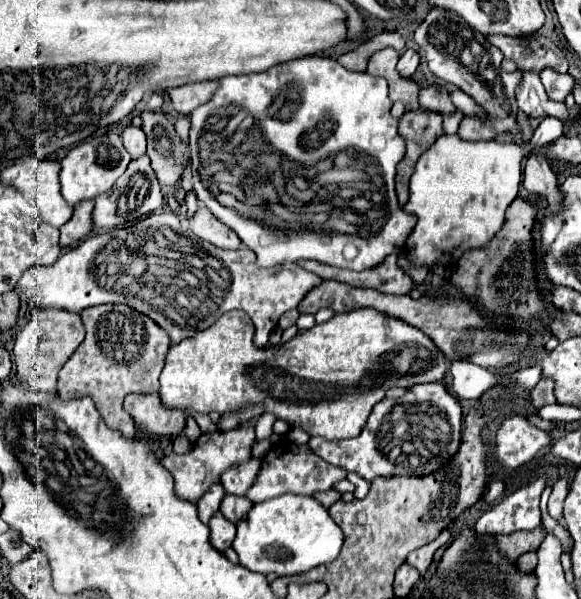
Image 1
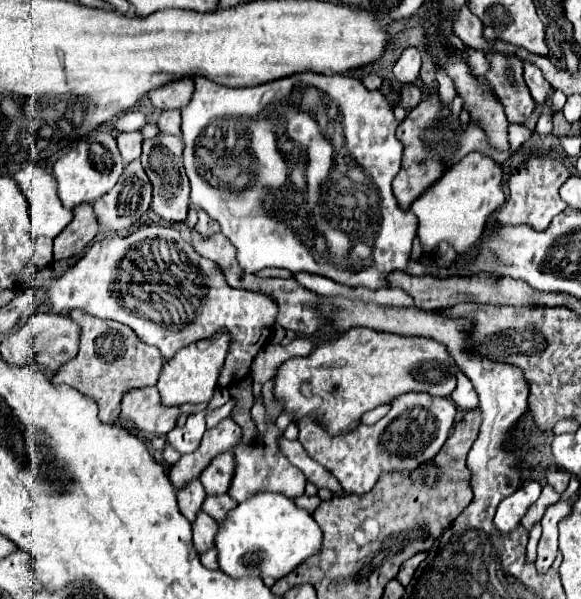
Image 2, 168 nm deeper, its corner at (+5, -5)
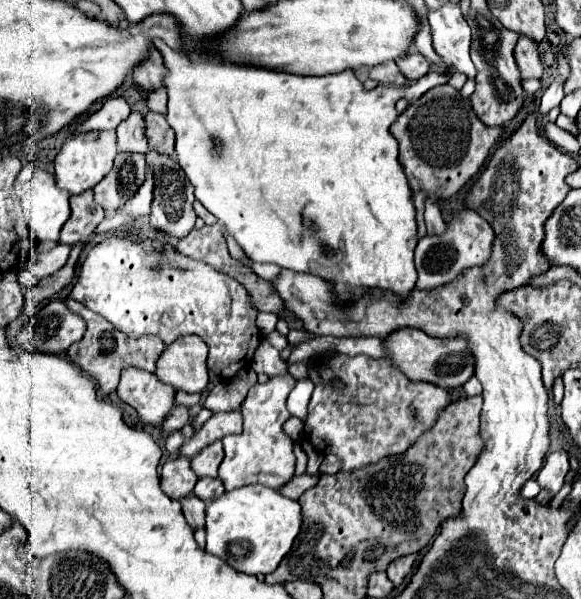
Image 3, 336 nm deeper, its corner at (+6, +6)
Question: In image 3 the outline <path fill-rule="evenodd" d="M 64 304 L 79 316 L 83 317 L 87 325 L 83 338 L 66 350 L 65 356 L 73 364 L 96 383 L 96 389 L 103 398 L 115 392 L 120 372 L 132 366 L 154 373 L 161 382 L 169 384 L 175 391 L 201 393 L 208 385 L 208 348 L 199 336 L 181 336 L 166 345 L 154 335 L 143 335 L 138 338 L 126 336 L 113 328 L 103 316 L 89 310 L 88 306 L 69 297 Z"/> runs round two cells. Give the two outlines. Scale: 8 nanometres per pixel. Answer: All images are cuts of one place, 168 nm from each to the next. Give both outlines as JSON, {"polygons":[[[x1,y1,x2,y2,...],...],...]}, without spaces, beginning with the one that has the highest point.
{"polygons":[[[69,297,64,304,75,314,82,316,87,325,83,338,68,348,65,356,96,383,96,389,103,398,108,398,116,391,120,372,128,366,155,373,157,358,166,348,166,344,161,339,154,335,143,335,138,338,126,336,124,332,115,330,103,316,92,312,88,306,78,300]],[[181,336,166,345,155,364,157,379,175,391,201,393,208,385,208,348,199,336]]]}

